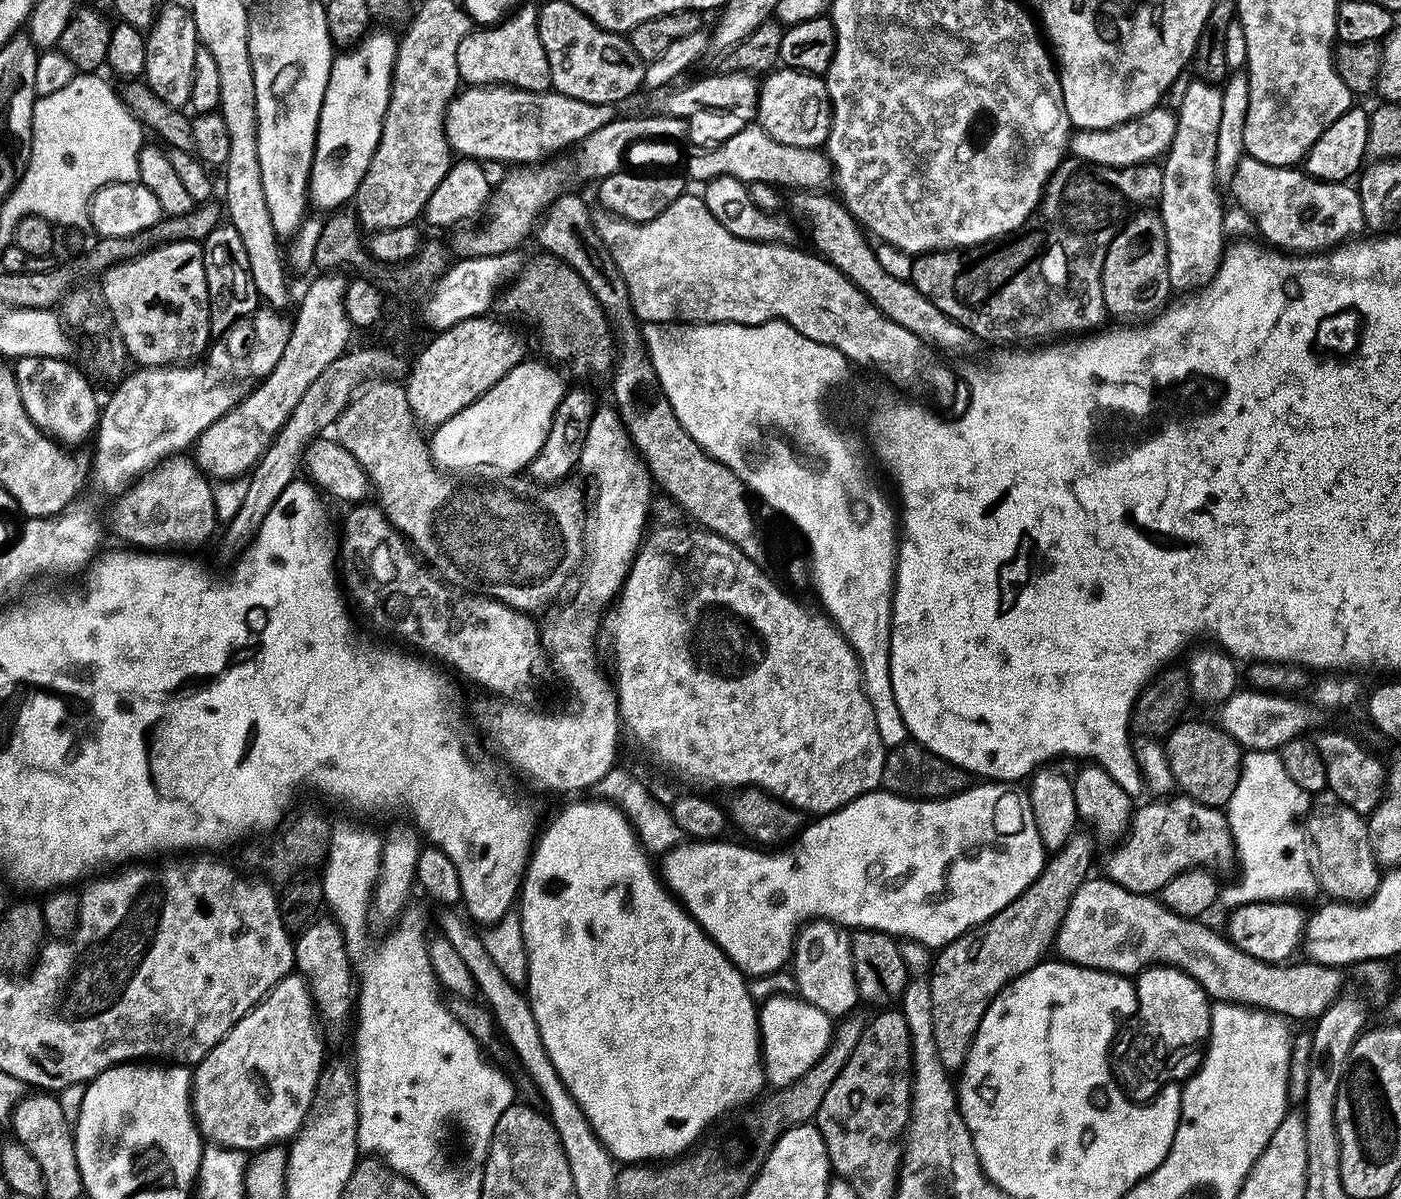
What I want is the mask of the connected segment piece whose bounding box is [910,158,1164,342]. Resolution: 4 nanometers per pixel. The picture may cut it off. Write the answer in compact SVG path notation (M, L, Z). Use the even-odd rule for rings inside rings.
M1075 158L1065 159L1049 178L1048 185L1044 187L1044 197L1032 214L1030 229L1036 236L1017 235L1012 238L1017 240L1009 239L1004 242L1009 244L1001 243L1001 248L994 254L984 250L977 251L974 260L964 250L941 250L917 255L913 259L916 261L912 264L910 282L927 300L934 302L934 306L938 306L942 314L961 324L977 341L1000 342L1000 332L1008 328L1000 326L998 316L994 316L994 304L982 312L966 312L956 306L952 298L954 272L958 272L961 266L972 266L974 270L978 270L978 266L994 264L994 268L998 268L1014 264L1018 258L1058 256L1058 266L1070 270L1069 289L1066 291L1072 298L1070 302L1068 298L1064 298L1064 302L1058 302L1060 311L1050 314L1055 332L1064 334L1078 330L1077 333L1084 334L1089 330L1099 329L1105 323L1104 318L1106 319L1102 296L1102 268L1107 248L1129 219L1128 204L1140 204L1144 196L1148 195L1152 195L1152 198L1159 197L1163 173L1163 167L1156 162L1130 165L1128 168L1111 168L1083 163Z

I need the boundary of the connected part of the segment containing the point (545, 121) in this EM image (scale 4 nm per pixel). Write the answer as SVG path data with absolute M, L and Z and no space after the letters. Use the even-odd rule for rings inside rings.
M468 86L460 90L449 102L448 109L445 114L445 136L448 139L449 146L457 157L477 160L479 162L487 162L493 160L496 164L506 164L505 166L532 166L535 160L544 160L547 156L552 156L555 152L560 152L563 148L576 146L580 144L588 135L599 130L602 126L615 120L618 116L618 108L615 104L591 104L590 102L578 102L576 98L570 98L566 94L555 90L545 90L542 92L527 92L521 88L511 86Z

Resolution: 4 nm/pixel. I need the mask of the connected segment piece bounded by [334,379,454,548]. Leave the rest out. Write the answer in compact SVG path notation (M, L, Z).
M377 379L351 397L336 420L334 436L358 458L369 485L378 492L377 501L388 521L413 547L426 548L434 532L434 509L451 494L454 482L437 468L431 447L418 430L407 387L393 379Z

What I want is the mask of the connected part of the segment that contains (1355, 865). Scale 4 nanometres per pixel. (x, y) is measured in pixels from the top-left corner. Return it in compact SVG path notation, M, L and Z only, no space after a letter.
M1325 790L1311 797L1306 817L1306 839L1310 845L1312 870L1316 874L1319 891L1328 895L1325 897L1336 902L1352 902L1357 898L1371 896L1376 891L1376 887L1380 885L1382 868L1377 864L1371 852L1370 840L1367 837L1367 824L1367 819L1358 815L1354 810L1350 810L1350 806L1346 806L1346 802L1338 798L1338 794Z

